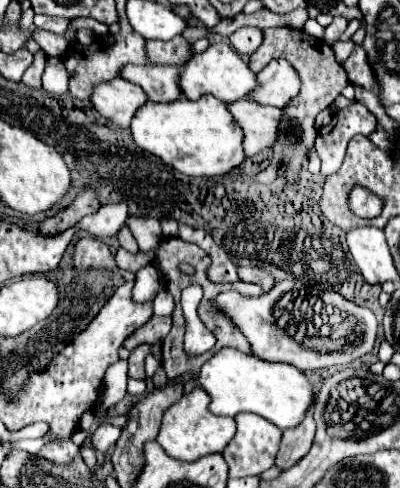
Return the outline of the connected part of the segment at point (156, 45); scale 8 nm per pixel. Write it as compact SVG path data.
M178 35L170 41L146 41L148 51L148 63L160 63L160 65L182 65L188 55L188 43Z

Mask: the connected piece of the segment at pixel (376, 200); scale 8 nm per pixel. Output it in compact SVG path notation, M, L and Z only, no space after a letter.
M352 187L348 193L348 207L358 217L376 217L382 211L382 199L378 195L372 195L366 187Z

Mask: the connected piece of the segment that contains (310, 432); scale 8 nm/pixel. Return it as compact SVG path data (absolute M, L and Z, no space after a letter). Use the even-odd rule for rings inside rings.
M320 375L320 379L312 383L314 401L312 401L312 407L308 409L308 415L304 415L302 423L282 433L282 445L280 445L280 451L278 451L278 457L276 457L278 467L290 469L294 463L298 463L308 453L308 449L312 445L312 439L314 439L314 431L316 431L316 425L314 425L314 419L312 419L312 409L316 405L318 389L322 387L324 381L326 381L326 377Z

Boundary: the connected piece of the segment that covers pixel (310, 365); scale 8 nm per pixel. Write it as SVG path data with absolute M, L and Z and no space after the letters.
M280 281L276 283L270 291L266 291L264 295L260 297L246 297L246 295L240 295L238 291L224 291L220 293L218 297L212 299L212 305L214 309L218 309L220 313L228 315L228 319L232 321L232 325L236 325L244 337L248 339L248 343L252 345L252 353L264 361L282 361L282 363L288 363L288 365L294 365L298 369L330 369L330 367L342 367L358 357L362 357L364 353L368 353L372 349L372 343L374 343L374 337L376 337L376 317L370 309L366 307L358 307L346 299L342 299L342 295L334 293L334 307L338 307L340 311L344 311L346 315L354 315L356 319L362 321L362 335L360 335L360 341L358 345L346 345L346 351L334 351L334 353L320 353L320 351L314 351L314 349L306 349L302 347L300 343L296 343L284 327L278 325L278 319L274 317L274 305L286 295L292 291L292 285L294 281Z

